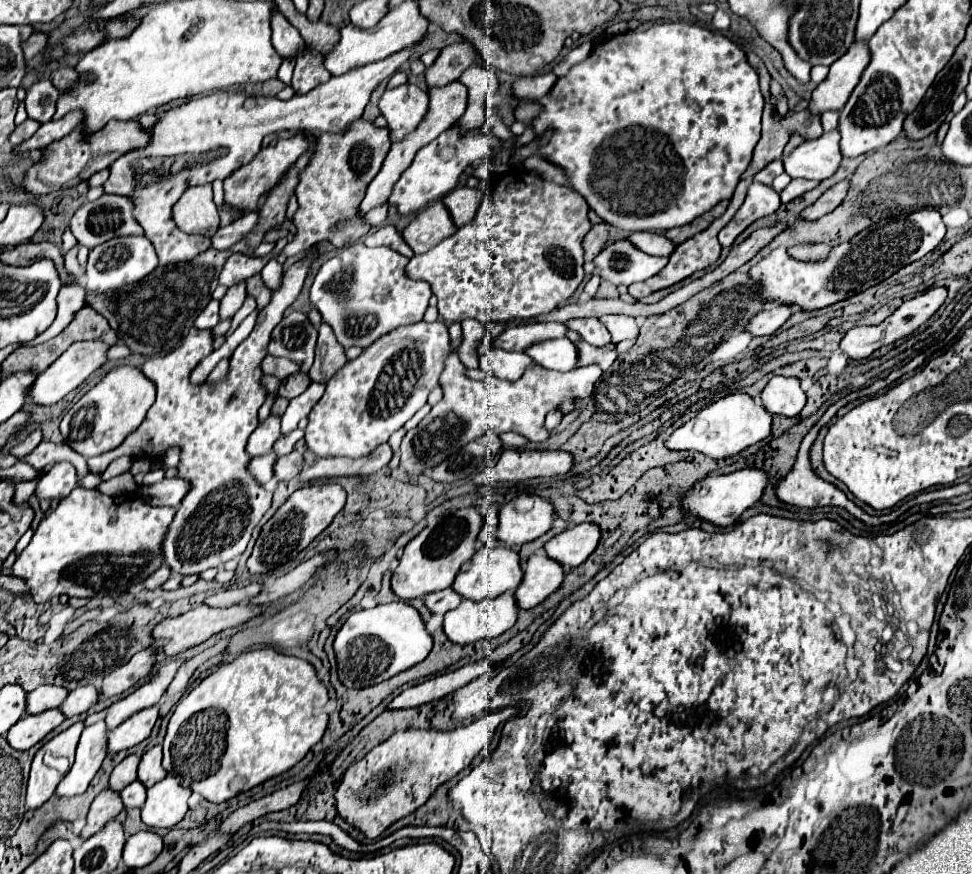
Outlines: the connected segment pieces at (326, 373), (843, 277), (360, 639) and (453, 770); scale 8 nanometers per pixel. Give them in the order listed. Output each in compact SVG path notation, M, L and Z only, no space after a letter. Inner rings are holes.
M321 323L317 349L315 349L315 363L309 371L311 381L327 383L345 363L347 363L345 351L337 343L337 339L333 335L333 329L327 323Z
M919 209L911 215L899 215L871 225L851 241L837 245L831 255L819 263L797 261L787 255L785 247L777 247L749 273L763 285L761 297L765 301L791 303L799 305L801 309L821 309L861 293L885 281L901 267L925 257L943 241L945 231L947 227L941 221L941 213L937 209Z
M397 601L351 613L339 629L333 647L341 683L349 689L363 689L421 663L433 647L433 637L429 635L419 611L407 601Z
M515 707L491 711L471 725L453 731L397 731L345 771L335 793L341 817L361 829L369 839L377 839L391 823L421 807L441 783L469 767L473 757L491 745L497 725L515 713Z

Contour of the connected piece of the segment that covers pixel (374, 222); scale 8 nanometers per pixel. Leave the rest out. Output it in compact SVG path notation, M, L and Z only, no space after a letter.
M381 205L377 209L371 209L367 215L365 215L365 223L371 225L371 227L379 227L387 217L387 205Z

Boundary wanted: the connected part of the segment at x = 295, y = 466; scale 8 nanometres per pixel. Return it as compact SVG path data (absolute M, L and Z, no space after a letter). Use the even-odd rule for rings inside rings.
M293 451L289 455L277 457L275 465L273 465L273 477L277 481L285 481L285 479L293 479L299 473L299 467L303 463L303 455L299 455L299 451Z

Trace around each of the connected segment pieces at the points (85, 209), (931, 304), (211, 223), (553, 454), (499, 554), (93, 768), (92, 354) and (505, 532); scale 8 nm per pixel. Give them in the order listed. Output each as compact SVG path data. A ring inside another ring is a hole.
M101 195L97 201L91 201L91 203L85 203L83 207L79 207L71 219L71 231L77 237L77 241L89 249L93 249L113 237L145 235L145 231L141 231L141 227L137 223L137 219L133 219L133 199L125 199L123 195Z
M933 287L921 295L917 295L915 299L911 301L905 301L895 313L891 313L883 323L879 325L873 325L873 327L853 327L845 333L845 337L841 339L839 343L839 349L851 359L851 361L861 361L861 359L867 359L873 351L877 351L879 347L883 345L889 345L889 343L895 343L899 339L905 339L909 337L913 331L917 331L925 321L929 321L935 311L945 303L947 299L947 289L945 287Z
M205 183L185 191L173 205L173 221L185 233L213 237L219 229L219 215L211 185Z
M505 449L499 461L475 477L479 485L493 485L495 481L523 481L533 477L565 475L575 465L573 455L565 451L525 451Z
M483 545L471 561L467 561L455 583L453 589L463 597L463 599L473 599L473 601L483 601L483 599L493 599L499 597L505 591L515 591L521 583L523 567L521 567L521 557L517 551L507 549L507 547L495 547L495 545Z
M103 721L83 729L75 763L55 789L55 797L75 797L85 793L107 755L107 729Z
M77 341L73 343L57 361L53 361L43 373L37 375L35 383L27 391L27 403L29 405L53 405L61 401L67 393L71 393L75 387L79 387L97 367L105 363L105 351L109 345L103 341Z
M519 495L499 511L499 527L491 533L495 541L521 545L545 535L557 517L551 501L539 495Z

